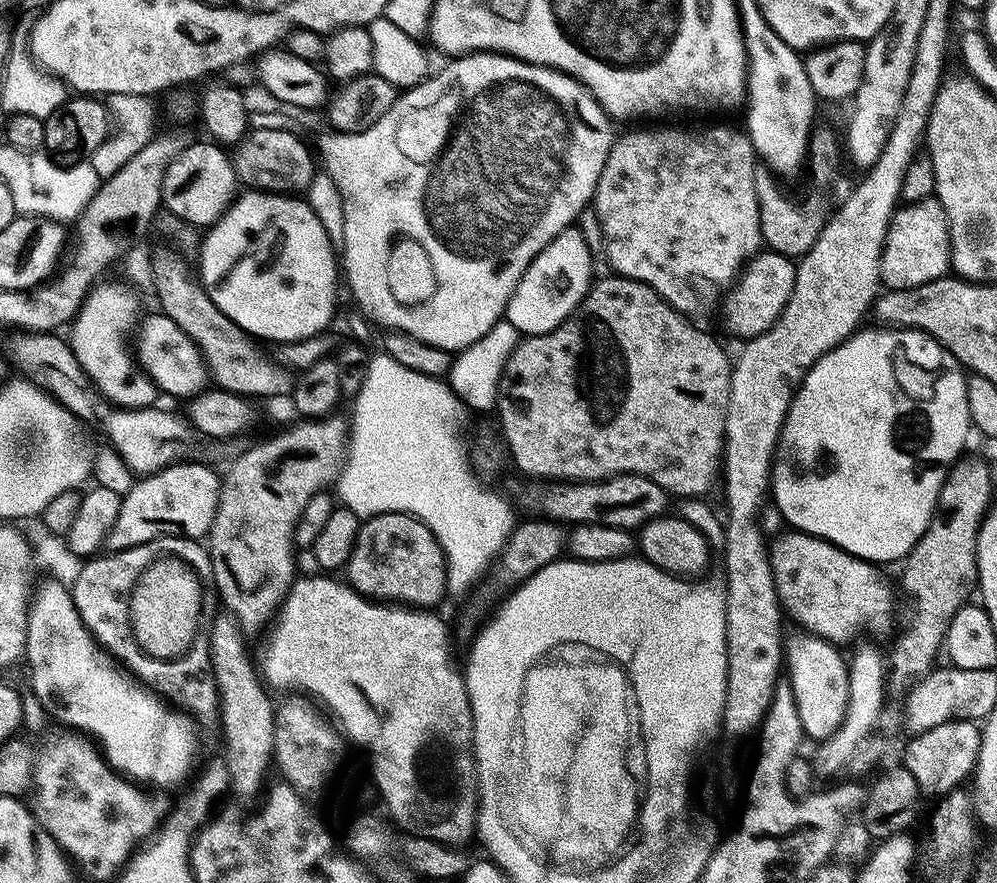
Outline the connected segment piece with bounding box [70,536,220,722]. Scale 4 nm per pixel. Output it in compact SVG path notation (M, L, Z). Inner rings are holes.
M163 536L157 540L151 540L145 544L127 548L121 552L97 554L83 561L81 574L78 575L78 580L70 588L74 606L77 607L82 622L88 628L89 634L96 640L96 643L113 660L123 665L141 685L147 689L151 689L159 697L171 702L177 709L183 710L188 716L195 718L197 721L201 722L201 720L212 719L215 721L220 707L220 693L216 689L216 683L212 676L206 674L210 668L209 649L204 646L202 648L192 646L186 655L172 660L159 660L156 657L148 656L139 648L139 644L135 641L135 636L131 630L131 614L128 612L129 593L139 576L143 574L148 566L159 559L162 554L179 554L191 566L199 566L198 564L207 565L209 563L207 547L200 540L188 540L184 536Z

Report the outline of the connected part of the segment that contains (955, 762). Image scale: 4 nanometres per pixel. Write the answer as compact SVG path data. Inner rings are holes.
M951 720L934 730L917 732L907 741L903 767L908 768L914 778L918 778L921 793L933 792L936 798L961 787L964 779L971 777L979 756L981 729L971 720Z

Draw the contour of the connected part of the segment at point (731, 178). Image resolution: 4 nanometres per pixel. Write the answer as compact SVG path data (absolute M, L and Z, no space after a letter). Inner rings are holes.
M708 124L705 128L640 128L637 132L628 132L625 136L617 135L612 142L612 149L610 154L606 158L606 166L602 166L602 174L598 178L598 186L596 192L592 195L591 207L596 208L596 220L600 223L600 236L604 239L604 256L608 259L608 264L613 273L618 276L625 276L631 280L637 280L642 282L646 286L650 286L658 295L663 298L665 302L673 308L674 311L680 312L685 318L697 318L696 316L704 316L708 312L708 304L704 299L708 296L708 291L711 288L724 288L727 289L729 285L735 281L736 277L740 275L740 269L742 265L751 260L757 252L761 251L762 241L760 239L760 223L758 222L758 197L754 194L754 170L758 167L758 157L752 140L748 136L747 131L741 130L740 132L736 128L731 128L728 124Z

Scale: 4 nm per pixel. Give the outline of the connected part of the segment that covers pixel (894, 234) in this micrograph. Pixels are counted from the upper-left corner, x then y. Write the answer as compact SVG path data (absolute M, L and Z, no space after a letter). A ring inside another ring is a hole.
M935 195L904 202L892 213L880 259L880 278L885 289L913 288L949 275L952 247L946 210Z

